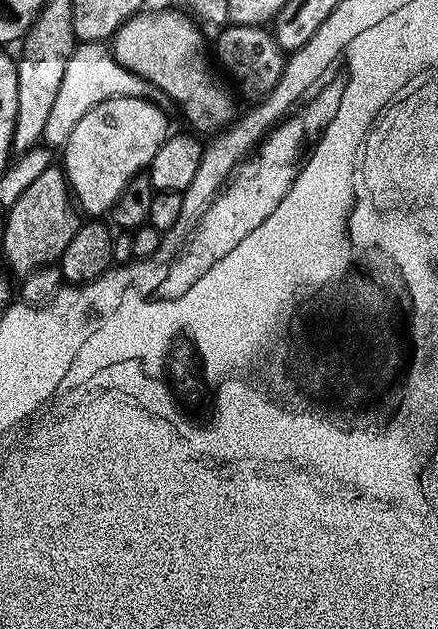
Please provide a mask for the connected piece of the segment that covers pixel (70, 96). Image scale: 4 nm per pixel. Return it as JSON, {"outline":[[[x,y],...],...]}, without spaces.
{"outline":[[[100,41],[78,43],[65,68],[64,81],[61,82],[56,101],[53,102],[52,113],[49,114],[49,121],[46,122],[46,129],[43,131],[43,140],[51,146],[63,145],[86,111],[91,110],[98,102],[121,96],[141,97],[153,101],[168,116],[174,115],[178,111],[169,94],[135,72],[120,66],[115,60],[114,53],[104,43]]]}

